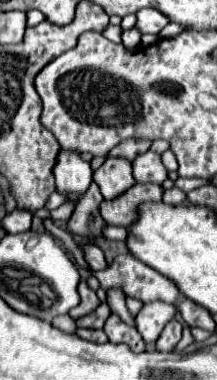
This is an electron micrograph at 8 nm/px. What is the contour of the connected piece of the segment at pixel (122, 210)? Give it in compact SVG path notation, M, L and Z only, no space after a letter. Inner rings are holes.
M143 183L143 185L133 185L127 189L123 195L103 201L101 203L101 215L109 225L117 227L131 227L135 223L135 217L139 217L139 207L143 203L159 203L163 195L161 185L153 183Z

